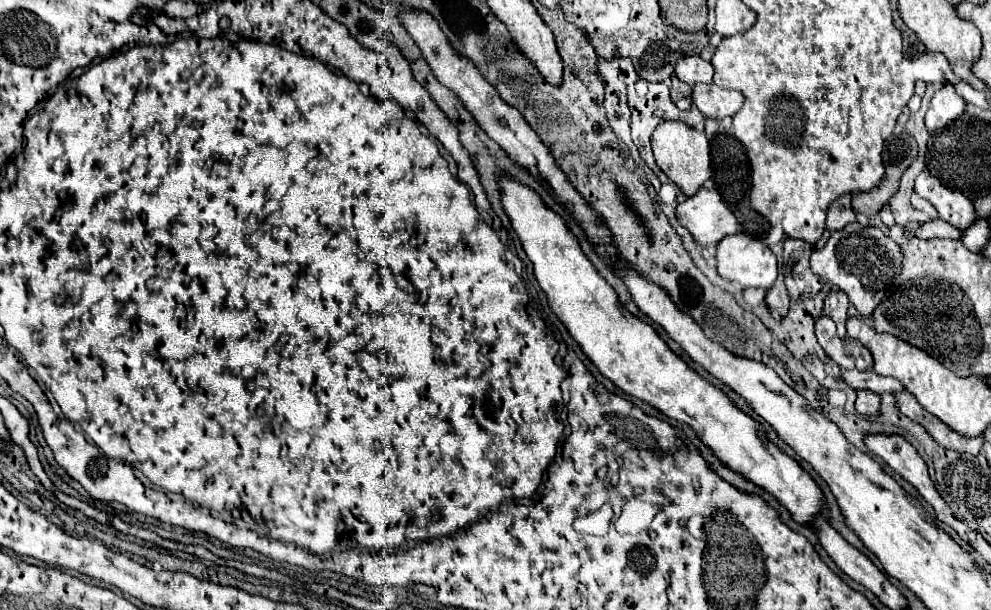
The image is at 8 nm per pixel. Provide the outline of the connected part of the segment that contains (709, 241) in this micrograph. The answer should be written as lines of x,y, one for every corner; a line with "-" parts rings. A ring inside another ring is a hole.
701,188
695,196
677,206
675,216
679,224
685,226
693,240
703,248
709,248
723,236
737,232
737,218
723,204
717,190

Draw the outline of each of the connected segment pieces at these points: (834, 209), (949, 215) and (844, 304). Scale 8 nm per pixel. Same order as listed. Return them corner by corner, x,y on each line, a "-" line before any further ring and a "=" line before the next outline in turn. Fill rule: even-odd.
841,196
839,200
835,200
835,204
831,204
831,208
827,210
827,230
835,232
843,226
847,226
849,222
855,220
855,212
851,208
851,196
=
925,168
917,180
915,180
915,192
923,198
927,198
939,212
939,218
957,226
967,228
975,220
973,202
963,196
963,192
955,192
953,188
947,188
937,176
931,176
931,170
=
833,288
827,298
825,298
825,306
823,312
825,316
833,318
837,324
837,334
845,336
845,320
847,320
847,308
849,308
849,300
847,294
843,294
839,288

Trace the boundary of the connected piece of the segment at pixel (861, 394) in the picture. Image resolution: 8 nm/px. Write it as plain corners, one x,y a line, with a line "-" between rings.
859,390
857,392
857,402
855,402
855,410
863,416
877,416
879,414
879,394
869,392
869,390

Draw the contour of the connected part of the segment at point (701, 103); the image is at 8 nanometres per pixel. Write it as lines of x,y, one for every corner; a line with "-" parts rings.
697,84
693,88
693,104
701,110
705,118
721,120
725,116
733,116
743,106
743,94
737,90
725,90
717,84

